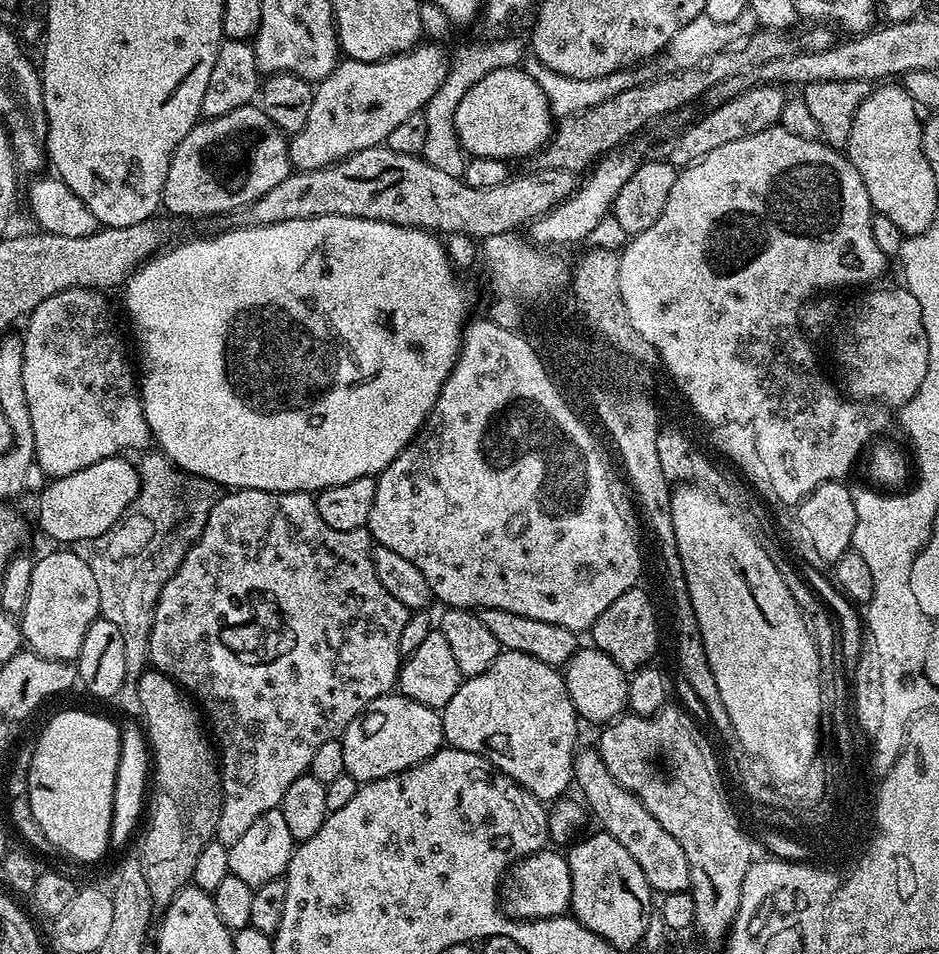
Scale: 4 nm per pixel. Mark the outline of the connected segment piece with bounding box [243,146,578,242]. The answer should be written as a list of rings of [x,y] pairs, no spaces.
[[[387,146],[367,148],[325,168],[309,172],[293,171],[292,175],[278,182],[274,190],[262,194],[262,198],[248,205],[243,213],[243,216],[245,215],[243,223],[255,226],[323,216],[349,216],[350,218],[381,220],[403,228],[422,228],[433,234],[464,233],[482,242],[488,236],[520,230],[523,224],[524,227],[531,225],[533,220],[545,216],[551,208],[557,208],[578,187],[578,176],[575,172],[546,167],[541,167],[539,171],[532,172],[529,176],[513,175],[502,186],[474,190],[469,184],[464,183],[463,179],[443,173],[420,156],[398,154]]]

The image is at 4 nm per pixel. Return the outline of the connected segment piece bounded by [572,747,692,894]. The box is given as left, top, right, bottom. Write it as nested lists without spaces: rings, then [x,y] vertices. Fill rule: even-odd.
[[[581,747],[577,751],[576,760],[572,763],[572,778],[575,787],[580,787],[580,792],[584,795],[583,803],[587,811],[596,815],[596,820],[600,823],[597,825],[603,831],[626,846],[630,858],[634,858],[642,874],[646,874],[646,882],[652,887],[653,893],[687,892],[691,889],[690,862],[686,862],[686,854],[682,851],[682,846],[678,846],[678,838],[669,834],[658,823],[658,818],[654,818],[654,814],[642,806],[640,799],[622,787],[606,770],[606,764],[602,762],[595,747]]]

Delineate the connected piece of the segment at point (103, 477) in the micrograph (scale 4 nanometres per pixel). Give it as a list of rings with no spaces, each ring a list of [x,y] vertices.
[[[121,454],[119,456],[111,456],[110,458],[102,458],[102,462],[94,462],[94,466],[86,466],[86,470],[78,470],[74,474],[66,474],[65,476],[57,476],[55,478],[49,479],[47,481],[48,485],[44,488],[44,493],[40,496],[40,528],[49,536],[52,540],[61,540],[61,545],[64,546],[76,546],[76,543],[81,540],[81,542],[87,542],[90,540],[96,540],[98,537],[104,535],[106,530],[110,530],[120,521],[120,516],[124,511],[130,506],[130,502],[134,502],[134,498],[138,494],[140,489],[140,474],[135,463],[132,464],[128,461],[129,457],[127,455]]]

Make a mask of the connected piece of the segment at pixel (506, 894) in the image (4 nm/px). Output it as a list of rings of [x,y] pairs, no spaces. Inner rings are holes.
[[[544,848],[534,855],[521,857],[509,867],[498,892],[498,902],[501,911],[513,920],[544,920],[546,917],[565,915],[571,907],[572,892],[567,857],[563,853],[558,854],[550,851],[550,848]]]

